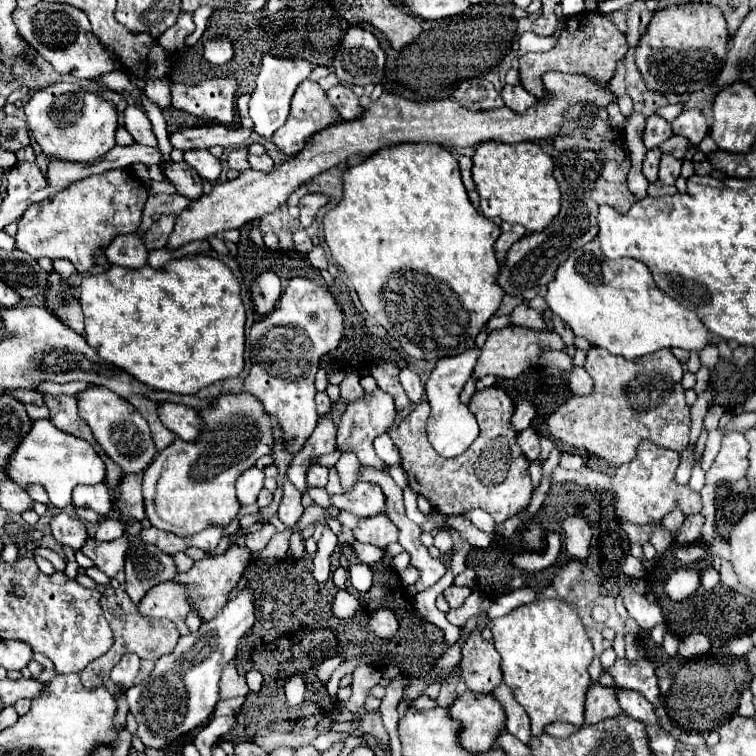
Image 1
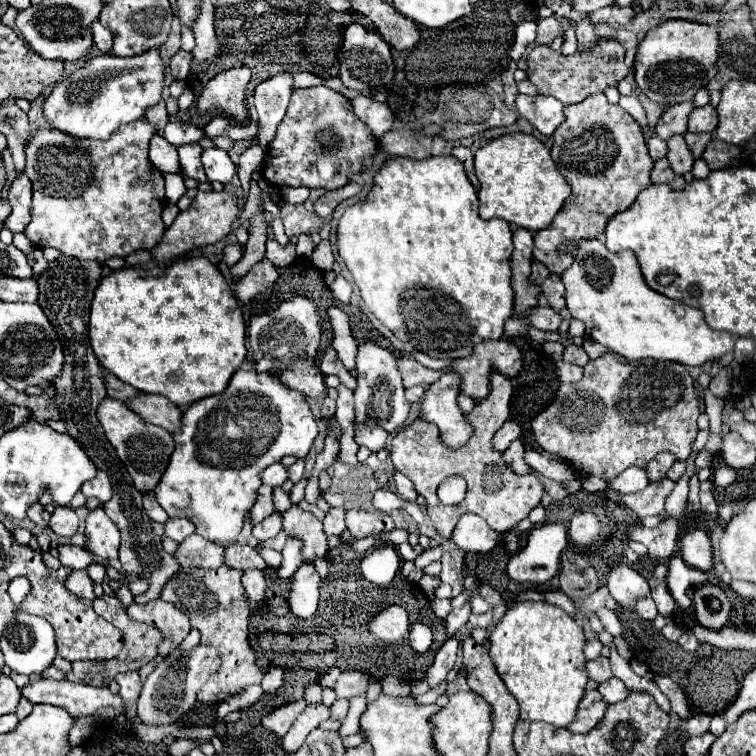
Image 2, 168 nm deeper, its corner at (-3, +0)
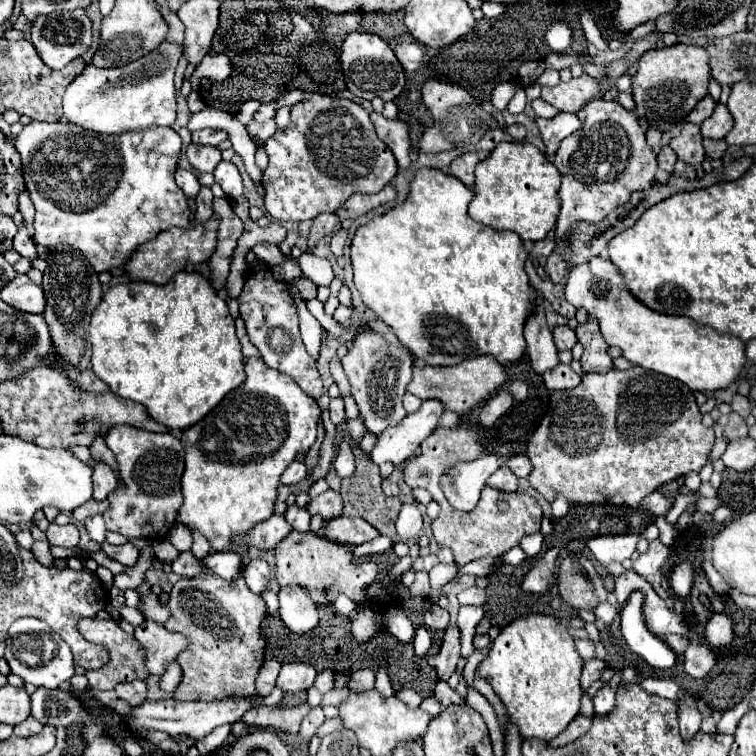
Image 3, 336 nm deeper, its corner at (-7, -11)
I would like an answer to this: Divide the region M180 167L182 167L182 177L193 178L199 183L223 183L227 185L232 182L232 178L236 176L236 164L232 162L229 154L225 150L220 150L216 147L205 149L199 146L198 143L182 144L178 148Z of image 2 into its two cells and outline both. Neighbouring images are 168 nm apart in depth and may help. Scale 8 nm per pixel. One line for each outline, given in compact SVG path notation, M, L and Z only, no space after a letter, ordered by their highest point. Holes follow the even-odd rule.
M198 143L182 144L178 148L180 167L182 167L182 177L193 178L199 183L208 181L204 166L202 163L202 155L204 148Z
M216 147L205 149L202 163L206 177L210 183L223 183L227 185L236 176L236 164L232 162L225 150Z

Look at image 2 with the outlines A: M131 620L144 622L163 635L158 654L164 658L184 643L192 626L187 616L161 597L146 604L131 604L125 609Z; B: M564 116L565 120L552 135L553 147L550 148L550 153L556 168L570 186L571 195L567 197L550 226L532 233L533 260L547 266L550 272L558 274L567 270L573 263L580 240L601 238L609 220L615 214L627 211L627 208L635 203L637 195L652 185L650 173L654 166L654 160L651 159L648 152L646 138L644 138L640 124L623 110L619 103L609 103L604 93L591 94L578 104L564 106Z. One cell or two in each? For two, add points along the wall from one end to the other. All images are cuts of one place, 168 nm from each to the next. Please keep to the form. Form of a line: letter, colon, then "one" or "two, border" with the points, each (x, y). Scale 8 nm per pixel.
A: one
B: one

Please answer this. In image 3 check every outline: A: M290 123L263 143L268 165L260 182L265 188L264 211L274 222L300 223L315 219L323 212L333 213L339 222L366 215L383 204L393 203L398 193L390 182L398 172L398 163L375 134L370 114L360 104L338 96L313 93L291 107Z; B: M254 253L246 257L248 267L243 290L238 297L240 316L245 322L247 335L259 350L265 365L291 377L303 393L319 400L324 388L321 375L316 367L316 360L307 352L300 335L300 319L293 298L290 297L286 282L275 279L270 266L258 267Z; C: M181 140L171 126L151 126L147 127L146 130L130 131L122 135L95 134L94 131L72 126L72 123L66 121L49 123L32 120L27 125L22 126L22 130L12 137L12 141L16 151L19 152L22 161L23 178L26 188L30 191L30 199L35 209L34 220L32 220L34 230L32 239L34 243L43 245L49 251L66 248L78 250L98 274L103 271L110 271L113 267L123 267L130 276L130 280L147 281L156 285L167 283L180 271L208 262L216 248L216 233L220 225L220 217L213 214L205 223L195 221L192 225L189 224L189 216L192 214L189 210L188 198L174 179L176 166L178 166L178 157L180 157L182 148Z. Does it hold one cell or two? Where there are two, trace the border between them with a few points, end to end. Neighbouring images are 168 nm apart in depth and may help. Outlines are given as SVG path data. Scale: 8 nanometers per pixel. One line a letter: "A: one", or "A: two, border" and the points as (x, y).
A: two, border (389, 184), (374, 193), (355, 192), (335, 211)
B: one
C: two, border (189, 225), (184, 227), (178, 225), (171, 226), (147, 240), (128, 258), (123, 267)

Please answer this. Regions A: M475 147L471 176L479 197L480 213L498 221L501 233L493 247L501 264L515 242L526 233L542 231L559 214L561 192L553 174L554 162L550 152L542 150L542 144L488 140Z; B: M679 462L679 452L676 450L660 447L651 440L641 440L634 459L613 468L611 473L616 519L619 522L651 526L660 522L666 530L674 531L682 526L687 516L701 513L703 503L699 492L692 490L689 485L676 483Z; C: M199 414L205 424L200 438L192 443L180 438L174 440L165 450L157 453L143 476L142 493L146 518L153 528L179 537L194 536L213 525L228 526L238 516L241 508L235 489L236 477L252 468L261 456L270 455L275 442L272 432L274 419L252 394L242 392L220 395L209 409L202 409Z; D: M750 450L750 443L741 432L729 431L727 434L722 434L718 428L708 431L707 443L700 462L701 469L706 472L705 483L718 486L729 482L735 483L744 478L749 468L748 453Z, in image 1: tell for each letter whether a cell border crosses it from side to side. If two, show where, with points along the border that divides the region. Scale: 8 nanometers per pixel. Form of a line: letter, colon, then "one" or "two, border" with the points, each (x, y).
A: two, border (498, 222), (502, 220), (512, 224), (519, 224), (527, 232)
B: two, border (685, 517), (679, 509), (674, 507), (660, 522)
C: one
D: two, border (723, 434), (721, 445), (707, 472)

